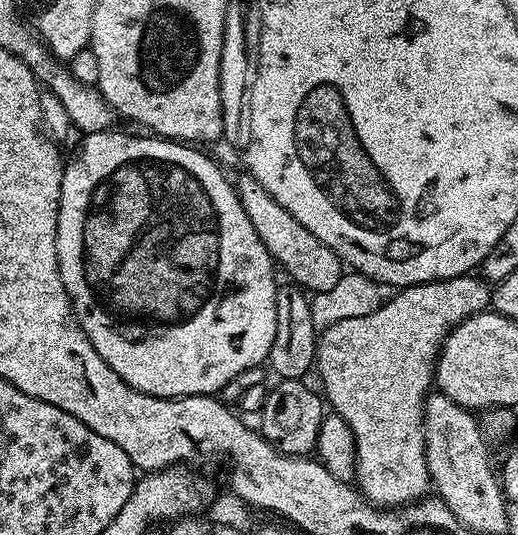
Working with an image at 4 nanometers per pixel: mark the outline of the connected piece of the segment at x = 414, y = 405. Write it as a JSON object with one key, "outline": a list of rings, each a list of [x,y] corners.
{"outline":[[[473,272],[438,282],[424,282],[398,289],[390,302],[389,299],[382,301],[378,310],[363,320],[331,324],[320,331],[315,370],[321,373],[321,382],[325,385],[323,398],[332,413],[343,416],[351,428],[357,449],[355,485],[373,505],[382,508],[408,506],[410,502],[418,501],[430,493],[423,408],[435,382],[437,358],[445,337],[453,327],[473,314],[490,309],[490,293],[490,283]]]}

